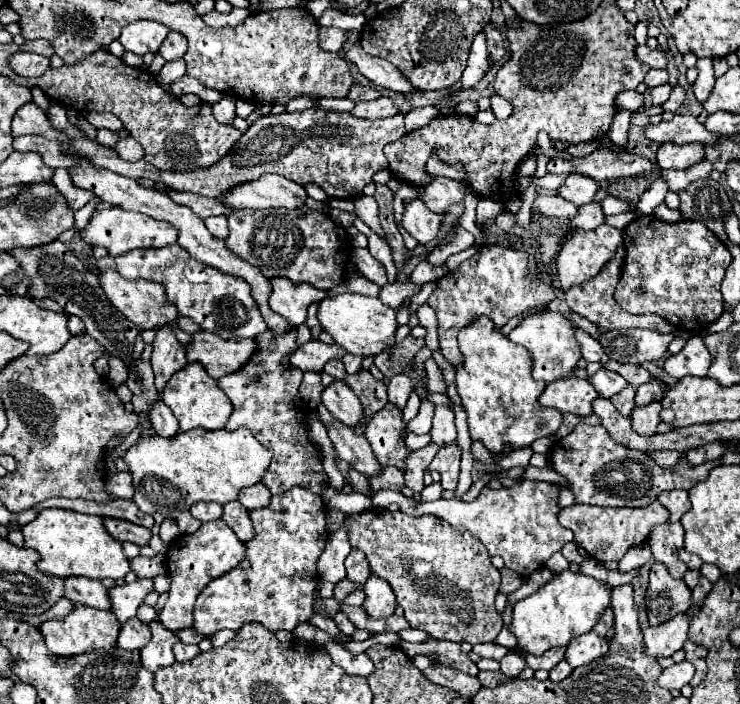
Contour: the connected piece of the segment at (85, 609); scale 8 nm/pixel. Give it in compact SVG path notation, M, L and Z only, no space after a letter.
M73 606L73 610L69 612L69 616L61 618L61 620L47 620L41 624L41 634L45 638L45 644L49 648L51 654L55 656L75 656L75 654L83 654L89 650L109 650L111 646L115 646L117 642L117 634L119 634L119 622L117 618L111 614L111 610L97 610L91 606Z

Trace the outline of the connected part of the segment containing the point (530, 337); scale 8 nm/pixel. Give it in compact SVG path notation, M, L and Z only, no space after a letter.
M545 310L545 312L539 312L539 314L525 318L517 328L513 328L509 332L507 338L529 350L529 354L533 358L533 372L531 374L533 374L535 380L553 382L553 380L569 376L571 370L575 368L577 360L581 358L579 344L577 344L573 332L575 332L573 324L563 314Z

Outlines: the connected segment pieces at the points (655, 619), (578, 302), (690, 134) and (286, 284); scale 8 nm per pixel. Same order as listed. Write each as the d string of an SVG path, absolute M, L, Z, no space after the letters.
M655 562L649 574L645 606L649 624L663 624L673 616L687 612L687 608L691 606L691 590L685 586L683 580L671 578L665 564Z
M621 244L617 248L617 254L611 262L605 264L605 268L601 270L601 274L597 274L597 278L591 278L589 282L583 282L581 286L573 286L573 290L565 290L565 300L569 304L569 308L581 316L585 316L587 320L591 320L593 324L597 324L601 330L625 330L625 328L647 328L647 330L657 330L661 334L669 334L675 328L665 322L663 318L655 316L655 314L645 314L645 316L633 316L629 312L625 312L623 308L619 308L619 304L613 300L613 292L615 286L619 282L621 276L621 268L623 268L623 258L625 258L625 246Z
M675 114L673 120L661 122L657 126L649 124L645 128L645 136L655 142L675 142L679 146L689 142L701 142L703 146L713 146L721 142L721 136L705 130L705 126L695 116L683 116L683 114Z
M271 278L273 290L269 296L269 306L273 312L281 314L293 326L299 326L307 318L307 306L311 302L321 302L329 292L317 290L309 284L293 284L289 278Z

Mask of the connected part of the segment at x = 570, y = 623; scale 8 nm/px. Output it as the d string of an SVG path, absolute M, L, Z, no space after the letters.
M559 572L549 582L545 582L535 594L513 606L511 632L517 636L517 646L529 654L543 654L555 646L567 646L571 638L589 632L609 608L613 588L593 576L583 572Z

